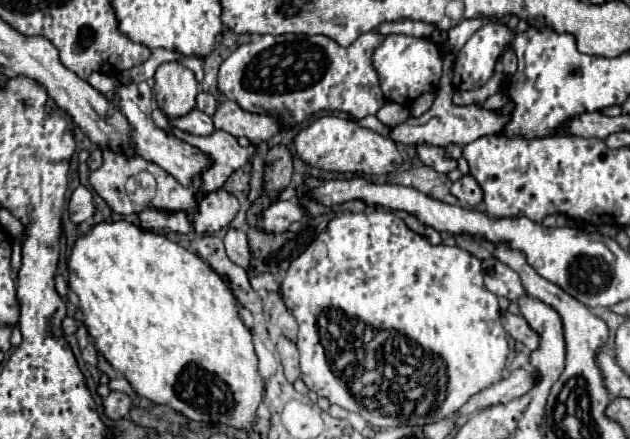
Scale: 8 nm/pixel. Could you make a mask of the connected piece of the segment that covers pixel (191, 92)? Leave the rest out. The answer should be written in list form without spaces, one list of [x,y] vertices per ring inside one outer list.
[[[164,62],[154,76],[154,92],[158,108],[168,116],[184,116],[194,108],[198,94],[198,82],[182,62]]]

